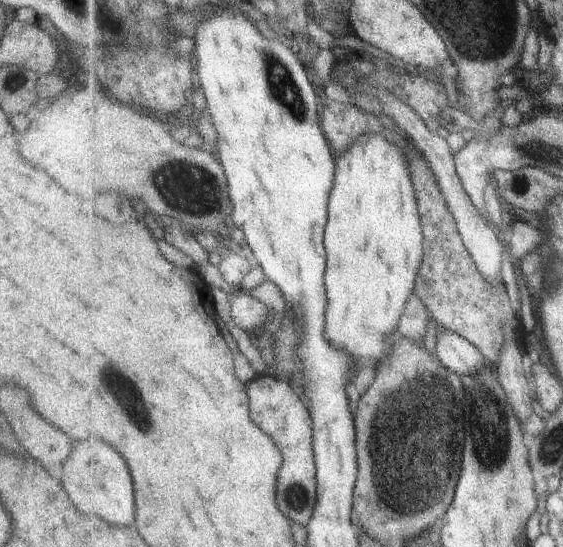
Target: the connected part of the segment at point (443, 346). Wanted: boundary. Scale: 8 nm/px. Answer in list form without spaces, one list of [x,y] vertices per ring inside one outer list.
[[[453,329],[438,332],[437,354],[443,365],[461,377],[485,371],[489,362],[475,343]]]

